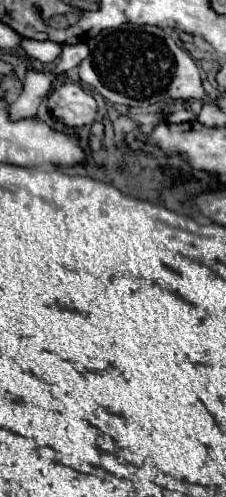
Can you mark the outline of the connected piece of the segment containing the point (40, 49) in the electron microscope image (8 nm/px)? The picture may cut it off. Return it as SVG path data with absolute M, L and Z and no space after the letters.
M22 38L21 46L31 58L37 58L41 62L53 62L61 54L61 44L53 44L49 40L39 42L39 40Z

